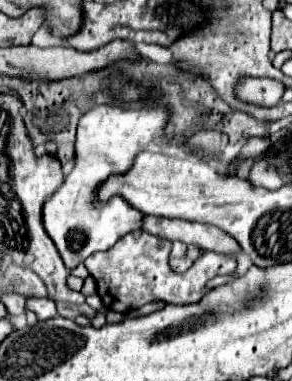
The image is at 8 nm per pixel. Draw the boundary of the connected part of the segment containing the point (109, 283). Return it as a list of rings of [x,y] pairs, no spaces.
[[[139,230],[123,236],[123,240],[119,240],[113,248],[89,256],[85,260],[85,268],[95,278],[97,294],[101,296],[105,308],[127,314],[129,310],[141,308],[153,300],[163,300],[167,304],[193,304],[205,294],[207,280],[219,274],[233,274],[237,266],[237,260],[227,260],[227,256],[207,252],[199,256],[185,274],[177,274],[169,266],[169,252],[169,240]]]

